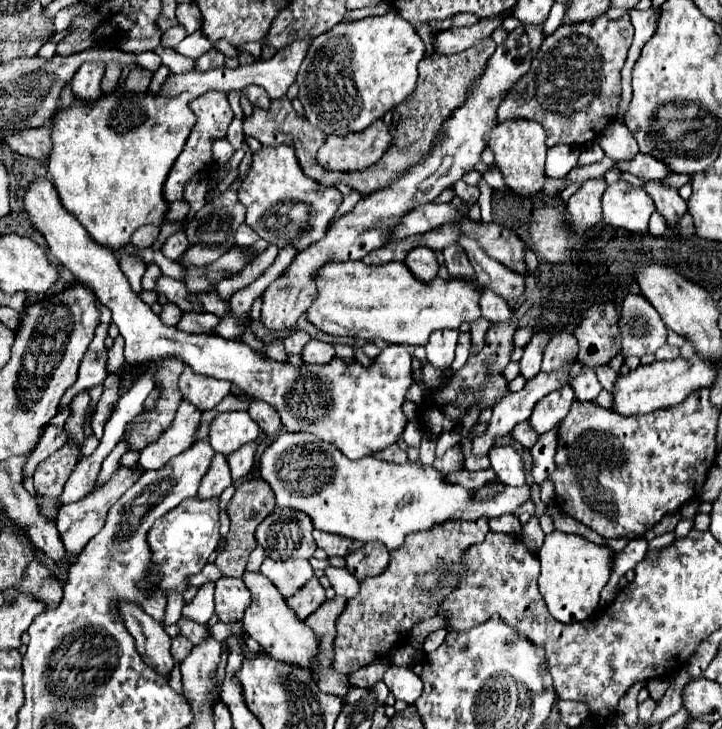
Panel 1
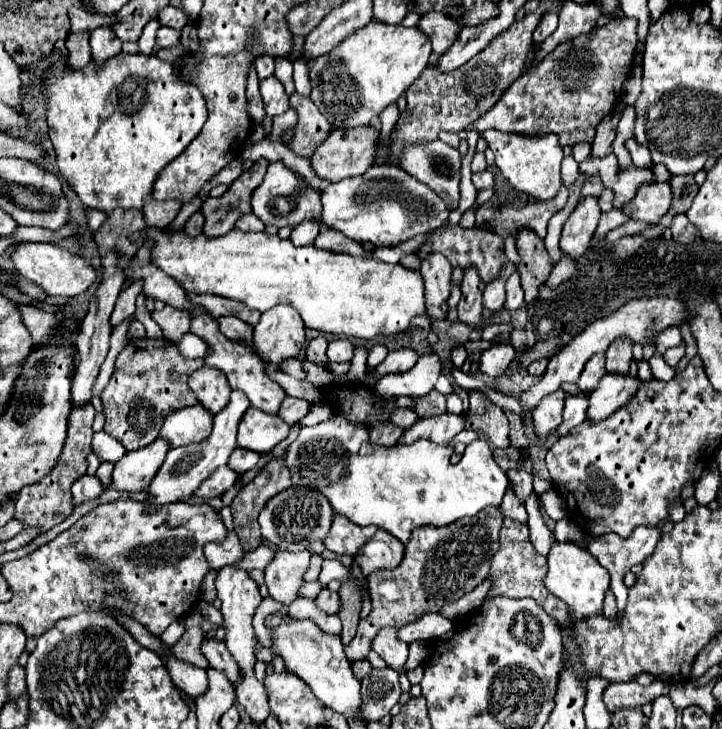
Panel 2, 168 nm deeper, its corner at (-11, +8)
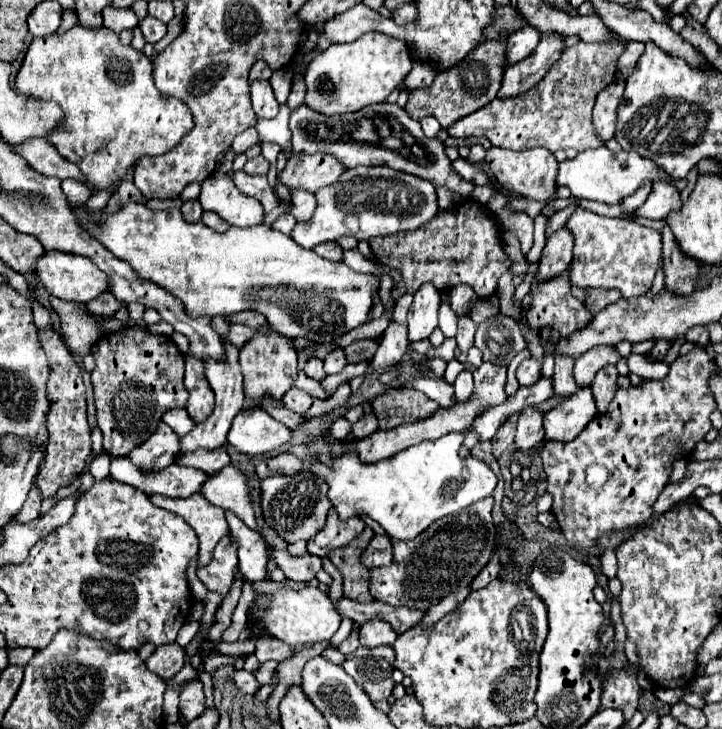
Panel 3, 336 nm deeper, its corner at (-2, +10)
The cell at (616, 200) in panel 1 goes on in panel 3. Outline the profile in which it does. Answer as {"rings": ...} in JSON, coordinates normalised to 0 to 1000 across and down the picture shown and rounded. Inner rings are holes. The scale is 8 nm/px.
{"rings":[[[907,250],[907,252],[902,255],[902,266],[899,266],[899,272],[893,274],[893,280],[880,288],[880,296],[916,302],[916,299],[921,299],[927,291],[940,288],[940,285],[943,285],[940,261],[938,261],[932,252],[927,252],[927,250]]]}

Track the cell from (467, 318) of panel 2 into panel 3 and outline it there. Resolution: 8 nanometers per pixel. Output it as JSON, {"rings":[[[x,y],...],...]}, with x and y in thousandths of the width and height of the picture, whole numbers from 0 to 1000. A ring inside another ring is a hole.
{"rings":[[[650,431],[636,433],[636,455],[633,455],[633,475],[644,486],[655,475],[655,458],[658,458],[658,442],[650,436]]]}

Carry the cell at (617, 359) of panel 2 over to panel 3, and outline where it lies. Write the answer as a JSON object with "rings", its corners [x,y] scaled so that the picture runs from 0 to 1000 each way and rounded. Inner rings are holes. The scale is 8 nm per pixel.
{"rings":[[[843,499],[841,505],[832,505],[827,510],[819,532],[821,532],[824,549],[827,549],[827,565],[835,568],[841,562],[843,551],[849,549],[852,535],[855,535],[855,505],[852,505],[852,499]]]}

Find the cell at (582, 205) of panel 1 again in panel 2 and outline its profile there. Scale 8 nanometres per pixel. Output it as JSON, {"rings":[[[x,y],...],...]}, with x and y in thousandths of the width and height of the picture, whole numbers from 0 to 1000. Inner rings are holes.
{"rings":[[[812,272],[795,285],[776,324],[776,343],[787,354],[801,354],[812,346],[814,332],[828,310],[831,294],[834,291],[828,285],[828,272]]]}

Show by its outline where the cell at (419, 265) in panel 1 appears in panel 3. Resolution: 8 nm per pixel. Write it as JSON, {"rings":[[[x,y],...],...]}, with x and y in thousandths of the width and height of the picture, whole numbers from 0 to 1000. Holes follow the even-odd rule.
{"rings":[[[586,390],[575,401],[575,412],[566,422],[566,466],[578,469],[594,464],[605,450],[605,428],[611,420],[611,401],[600,390]]]}

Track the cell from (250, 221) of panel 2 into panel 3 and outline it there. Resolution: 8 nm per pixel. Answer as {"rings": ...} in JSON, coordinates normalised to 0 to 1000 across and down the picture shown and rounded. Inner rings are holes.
{"rings":[[[281,291],[281,299],[278,299],[281,307],[287,307],[289,313],[295,313],[298,318],[312,318],[317,313],[317,307],[301,294],[301,291]]]}

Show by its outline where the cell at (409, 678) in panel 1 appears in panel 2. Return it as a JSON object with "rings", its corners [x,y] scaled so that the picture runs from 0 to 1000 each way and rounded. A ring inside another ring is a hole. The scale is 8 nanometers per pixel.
{"rings":[[[529,861],[521,875],[515,878],[515,892],[535,905],[535,911],[551,922],[557,922],[557,914],[565,900],[565,883],[551,875],[548,861]]]}

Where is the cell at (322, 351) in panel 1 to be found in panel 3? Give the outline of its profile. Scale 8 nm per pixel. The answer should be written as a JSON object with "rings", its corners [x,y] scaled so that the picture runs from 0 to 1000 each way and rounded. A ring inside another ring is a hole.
{"rings":[[[475,477],[458,480],[458,483],[450,488],[447,497],[450,497],[450,510],[453,510],[453,513],[467,513],[467,510],[472,510],[472,508],[478,505],[478,499],[481,499]]]}

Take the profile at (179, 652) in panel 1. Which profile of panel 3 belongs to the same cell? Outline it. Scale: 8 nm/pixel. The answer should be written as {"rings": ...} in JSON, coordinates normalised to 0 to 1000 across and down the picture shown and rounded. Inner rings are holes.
{"rings":[[[226,883],[226,889],[217,889],[215,897],[204,905],[204,916],[223,927],[226,933],[240,930],[256,911],[256,892],[242,883]]]}

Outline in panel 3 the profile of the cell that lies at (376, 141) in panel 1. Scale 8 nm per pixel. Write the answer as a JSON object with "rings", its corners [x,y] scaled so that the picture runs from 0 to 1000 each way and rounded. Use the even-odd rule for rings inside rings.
{"rings":[[[439,209],[431,214],[403,214],[386,244],[400,261],[420,258],[428,263],[439,263],[442,258],[461,252],[478,233],[481,230],[475,230],[475,225],[464,219],[464,214]]]}

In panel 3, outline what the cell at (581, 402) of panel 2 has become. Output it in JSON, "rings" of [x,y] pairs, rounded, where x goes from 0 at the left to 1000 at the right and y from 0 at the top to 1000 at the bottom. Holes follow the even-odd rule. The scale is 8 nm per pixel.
{"rings":[[[769,488],[769,513],[766,513],[766,538],[771,543],[794,543],[799,527],[794,521],[794,494]]]}

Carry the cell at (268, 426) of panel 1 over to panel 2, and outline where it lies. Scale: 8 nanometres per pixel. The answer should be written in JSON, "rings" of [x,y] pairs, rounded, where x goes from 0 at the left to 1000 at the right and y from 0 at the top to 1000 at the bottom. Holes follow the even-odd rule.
{"rings":[[[399,543],[399,546],[393,549],[393,557],[388,557],[385,571],[388,571],[388,573],[396,573],[396,579],[404,584],[404,582],[410,582],[416,573],[421,573],[421,571],[429,565],[429,560],[432,560],[432,554],[429,554],[427,549]]]}

